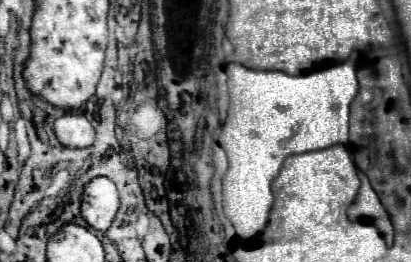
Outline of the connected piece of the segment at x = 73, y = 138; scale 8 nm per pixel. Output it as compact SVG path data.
M68 112L54 122L54 132L60 144L92 144L94 126L80 112Z

